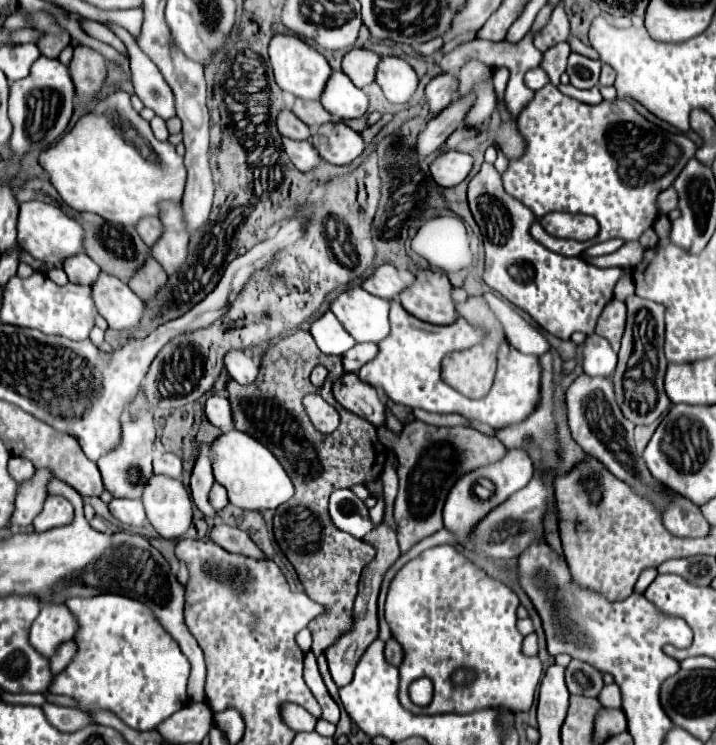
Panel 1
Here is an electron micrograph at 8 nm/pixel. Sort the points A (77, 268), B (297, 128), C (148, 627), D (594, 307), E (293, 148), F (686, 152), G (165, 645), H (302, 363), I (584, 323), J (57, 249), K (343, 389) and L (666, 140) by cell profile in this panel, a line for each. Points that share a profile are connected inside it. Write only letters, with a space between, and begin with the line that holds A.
A
B
C G
D I
E
F L
H
J
K

